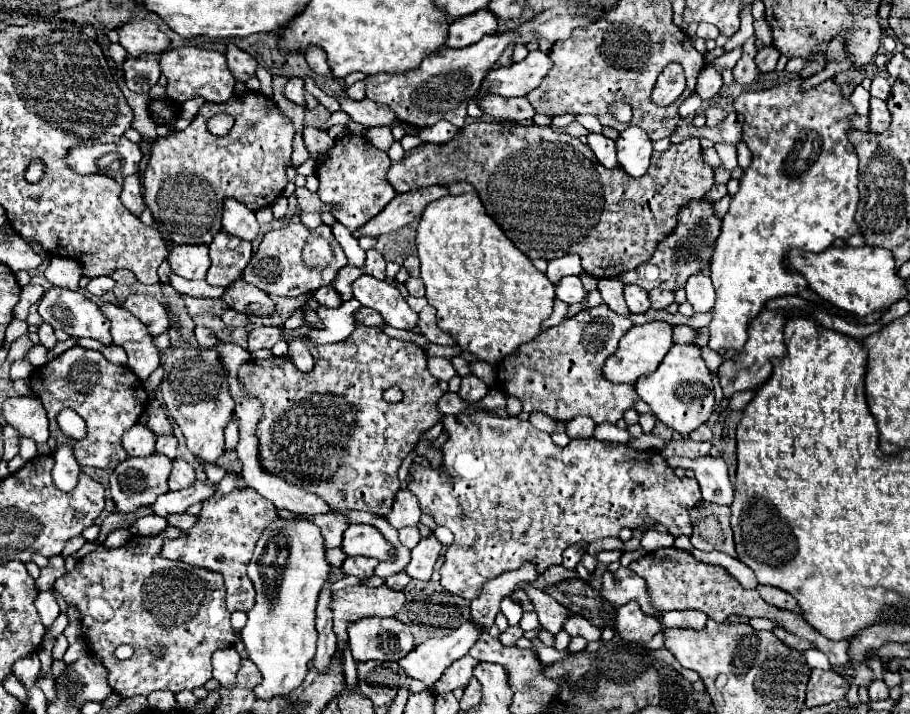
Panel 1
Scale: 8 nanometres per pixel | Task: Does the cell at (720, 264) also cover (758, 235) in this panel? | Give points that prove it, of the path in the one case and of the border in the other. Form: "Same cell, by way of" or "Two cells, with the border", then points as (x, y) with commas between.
Same cell, by way of (733, 249)

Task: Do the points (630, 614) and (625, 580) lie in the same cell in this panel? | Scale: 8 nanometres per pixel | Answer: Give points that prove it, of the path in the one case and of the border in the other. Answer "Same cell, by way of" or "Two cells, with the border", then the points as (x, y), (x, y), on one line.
Two cells, with the border (618, 608), (626, 605), (629, 601), (635, 600), (643, 613), (657, 615)

